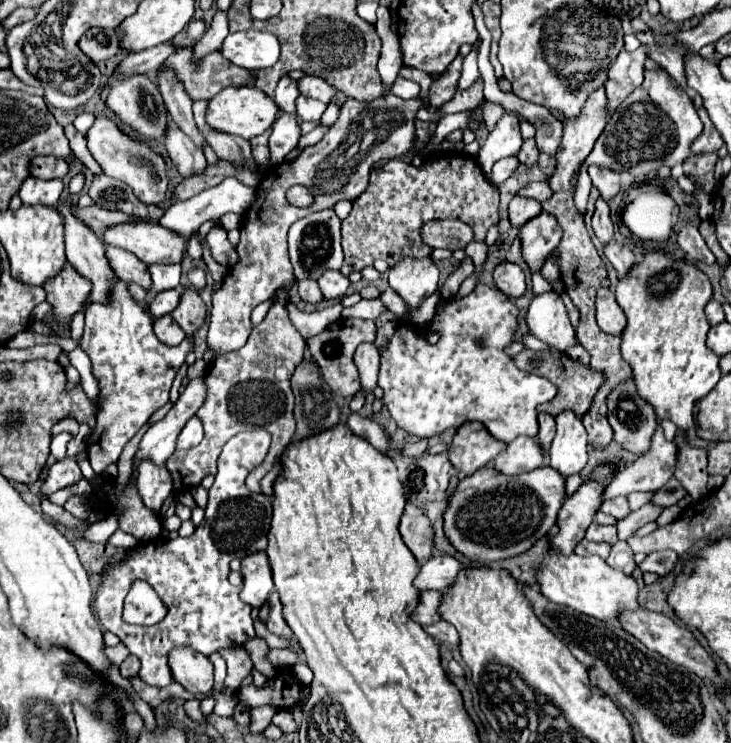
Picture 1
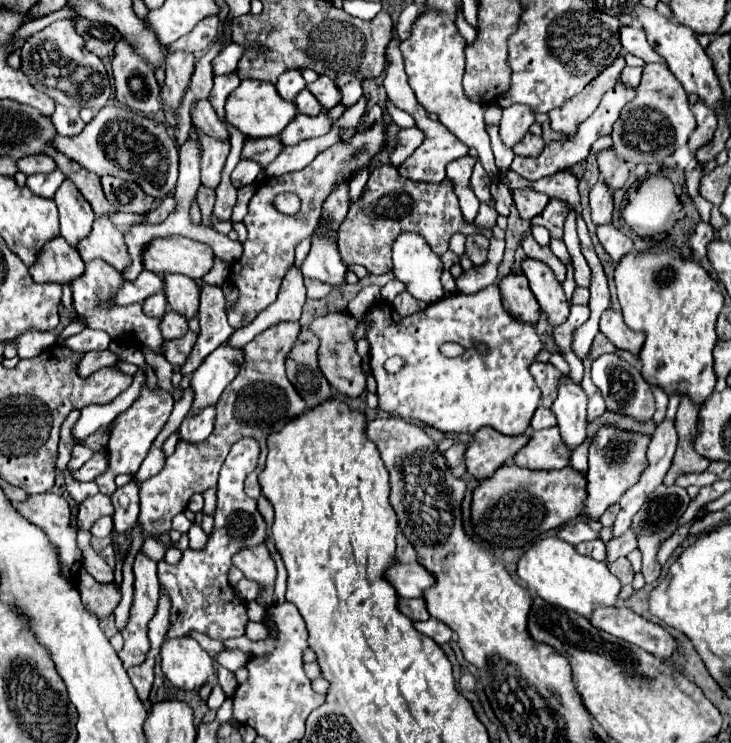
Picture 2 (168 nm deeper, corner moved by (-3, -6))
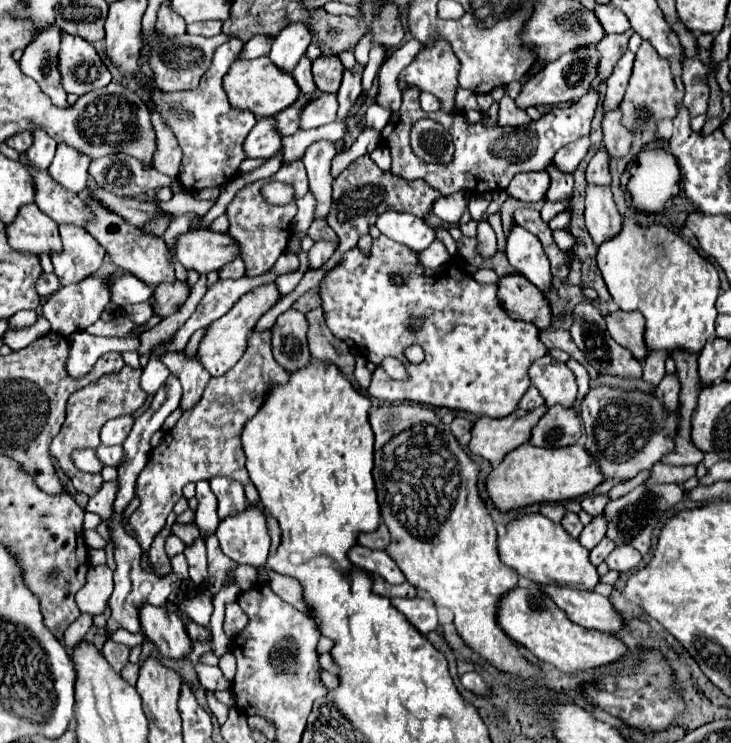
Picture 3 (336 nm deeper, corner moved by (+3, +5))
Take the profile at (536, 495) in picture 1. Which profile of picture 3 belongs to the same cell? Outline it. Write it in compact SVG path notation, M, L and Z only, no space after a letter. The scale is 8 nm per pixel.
M524 443L512 453L508 453L504 461L490 471L486 479L486 491L494 507L502 513L508 513L530 505L538 505L542 501L562 503L562 501L578 499L588 491L592 491L602 481L604 477L596 461L592 461L592 457L580 445L570 445L564 449L542 449Z

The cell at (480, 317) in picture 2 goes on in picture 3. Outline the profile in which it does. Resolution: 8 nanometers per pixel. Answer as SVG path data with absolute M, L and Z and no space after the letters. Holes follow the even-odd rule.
M380 235L372 243L372 255L364 257L358 249L348 251L340 265L332 269L326 279L320 283L320 297L322 309L326 315L326 323L330 331L338 339L352 339L362 355L376 365L372 375L368 393L380 401L396 403L396 401L414 401L432 407L446 407L454 411L466 411L472 415L488 415L488 417L504 417L516 411L520 399L530 387L528 369L532 361L546 355L546 347L540 341L540 329L532 323L510 319L504 307L496 297L496 285L478 283L468 271L448 261L438 269L424 269L418 265L416 253L390 241L388 237ZM398 273L404 277L402 287L390 283L390 275ZM410 345L422 345L426 357L422 363L412 365L404 359L402 349ZM386 357L394 357L404 363L408 379L396 381L384 369L382 361Z

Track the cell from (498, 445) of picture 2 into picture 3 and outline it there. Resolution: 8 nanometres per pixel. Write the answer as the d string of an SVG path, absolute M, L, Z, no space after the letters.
M516 409L502 419L480 417L472 427L472 439L468 443L470 453L484 457L492 467L500 465L504 455L520 447L530 439L532 427L538 423L540 411Z

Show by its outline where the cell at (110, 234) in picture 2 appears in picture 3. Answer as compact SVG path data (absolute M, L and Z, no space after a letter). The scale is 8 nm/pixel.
M28 167L28 171L34 177L34 187L36 187L36 205L58 225L82 225L84 221L92 221L92 213L88 213L88 207L84 201L62 189L52 181L48 171L40 173Z

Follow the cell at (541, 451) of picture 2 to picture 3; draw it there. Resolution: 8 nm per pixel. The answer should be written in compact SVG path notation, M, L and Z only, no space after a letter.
M554 405L544 413L544 417L532 429L530 445L548 447L548 449L568 447L580 439L580 433L582 433L582 427L574 409Z

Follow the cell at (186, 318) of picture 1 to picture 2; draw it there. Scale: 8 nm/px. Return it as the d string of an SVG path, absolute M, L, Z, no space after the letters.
M160 274L164 280L164 296L170 310L182 312L188 320L198 312L200 290L194 280L182 274Z

